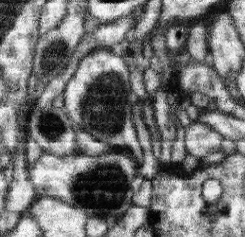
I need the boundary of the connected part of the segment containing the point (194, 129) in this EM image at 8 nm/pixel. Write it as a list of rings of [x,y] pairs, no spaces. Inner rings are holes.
[[[199,120],[192,122],[185,131],[189,151],[200,160],[211,152],[222,150],[224,140],[227,139],[222,132]]]

